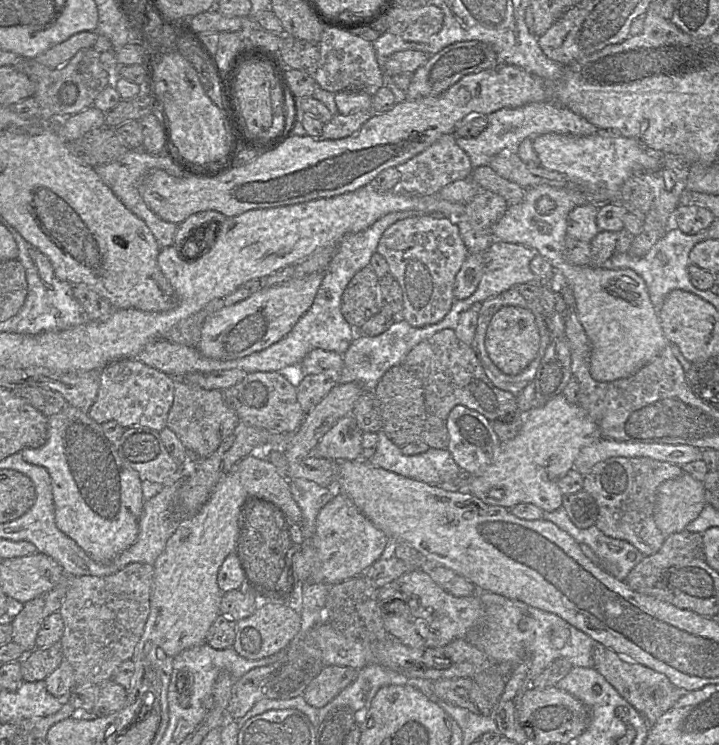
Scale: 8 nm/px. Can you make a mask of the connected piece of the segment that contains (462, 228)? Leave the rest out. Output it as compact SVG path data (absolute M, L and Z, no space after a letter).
M480 190L466 204L463 214L455 220L469 253L485 252L490 247L495 240L492 228L507 208L502 196L487 190Z

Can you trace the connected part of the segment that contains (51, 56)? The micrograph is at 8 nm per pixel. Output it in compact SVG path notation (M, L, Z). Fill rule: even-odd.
M95 31L79 32L32 59L50 69L59 68L66 64L79 50L92 48L97 36Z

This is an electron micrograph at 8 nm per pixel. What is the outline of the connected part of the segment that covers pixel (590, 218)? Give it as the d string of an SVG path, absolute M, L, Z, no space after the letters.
M585 202L576 206L567 218L567 235L581 241L591 242L600 231L596 224L599 205Z

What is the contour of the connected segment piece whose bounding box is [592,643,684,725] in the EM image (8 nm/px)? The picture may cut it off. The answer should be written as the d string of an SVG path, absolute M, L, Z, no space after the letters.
M595 643L592 651L593 668L640 714L648 724L654 724L680 698L681 692L665 676L646 666L622 657L600 643Z

